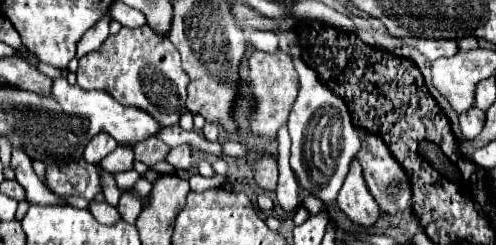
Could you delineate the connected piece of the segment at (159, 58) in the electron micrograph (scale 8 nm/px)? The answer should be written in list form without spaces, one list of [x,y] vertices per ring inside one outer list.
[[[148,25],[138,29],[122,27],[116,35],[108,35],[108,39],[96,53],[90,53],[80,59],[76,75],[78,85],[82,89],[102,89],[114,95],[120,105],[138,107],[150,113],[162,127],[178,125],[180,115],[188,111],[188,77],[182,69],[178,49],[174,49],[174,43],[168,39],[168,35],[154,33],[154,29],[150,29]]]

